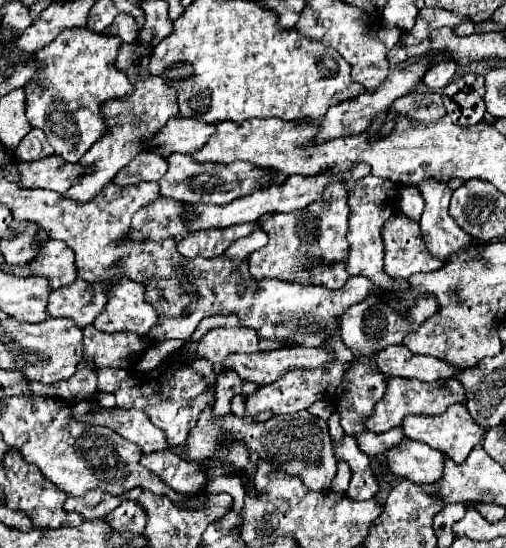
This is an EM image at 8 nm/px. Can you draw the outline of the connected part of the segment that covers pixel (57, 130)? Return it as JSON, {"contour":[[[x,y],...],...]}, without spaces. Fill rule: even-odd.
{"contour":[[[85,27],[63,31],[53,43],[43,47],[35,57],[45,65],[25,85],[27,95],[27,119],[33,127],[39,127],[57,155],[69,163],[77,163],[93,143],[109,131],[101,107],[109,99],[129,97],[133,85],[127,75],[115,67],[121,39],[115,35],[93,33]],[[119,81],[127,81],[119,83]]]}

